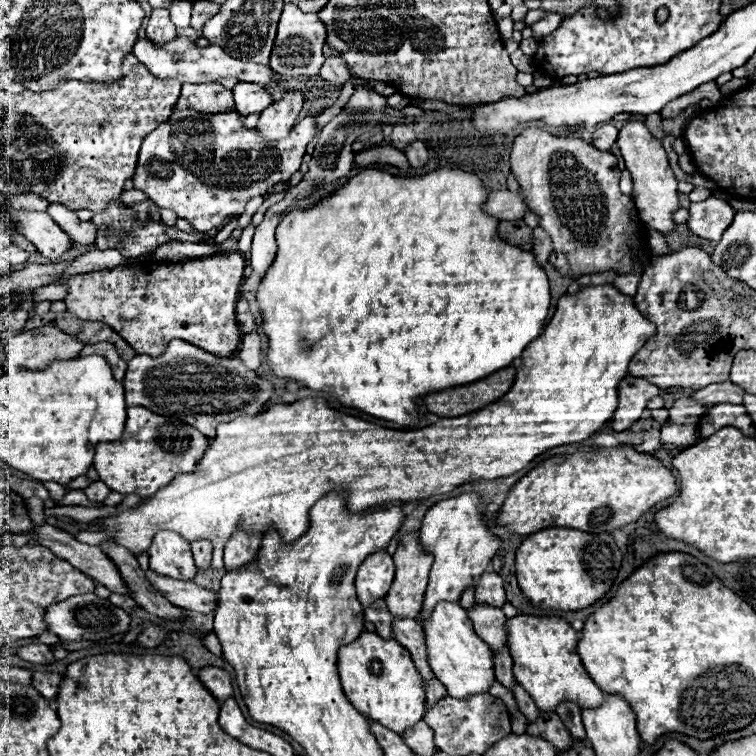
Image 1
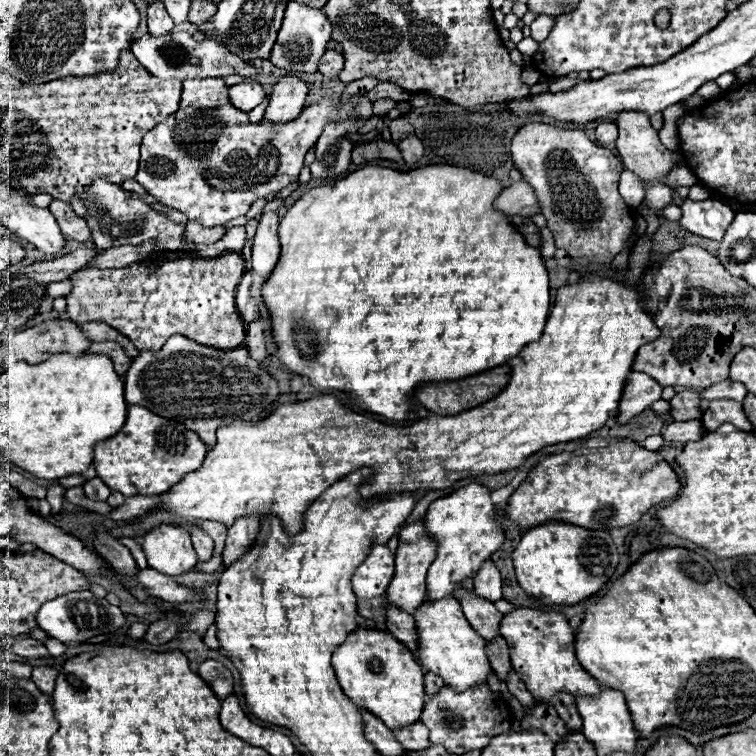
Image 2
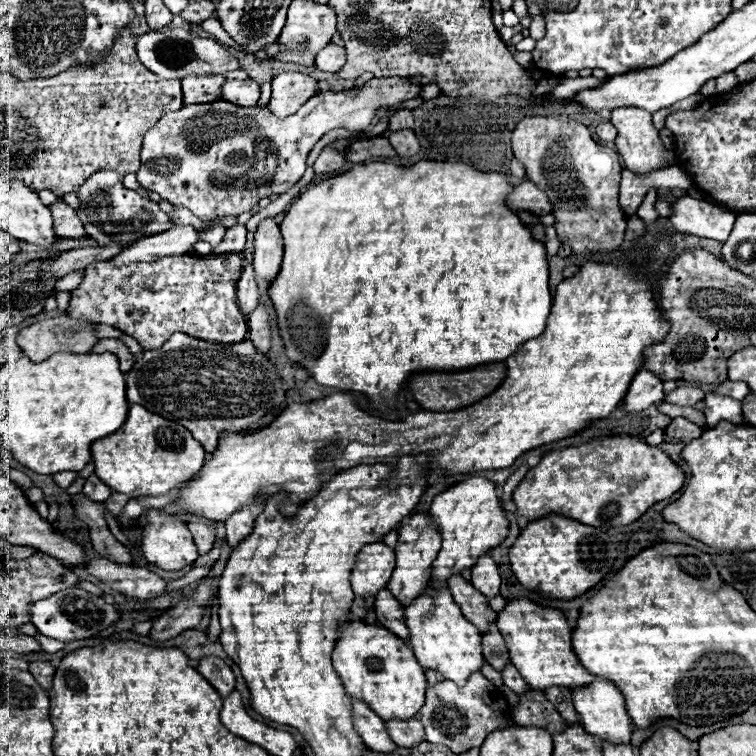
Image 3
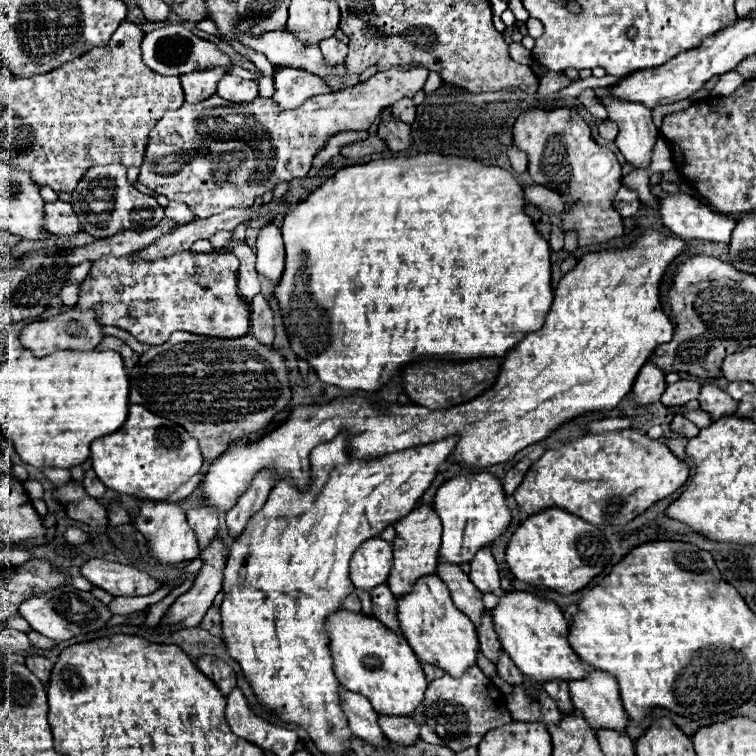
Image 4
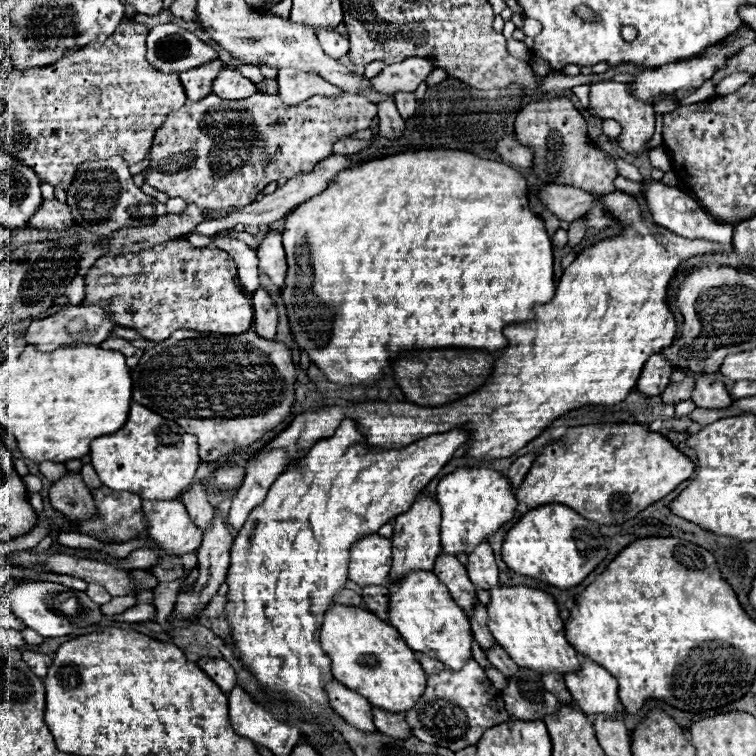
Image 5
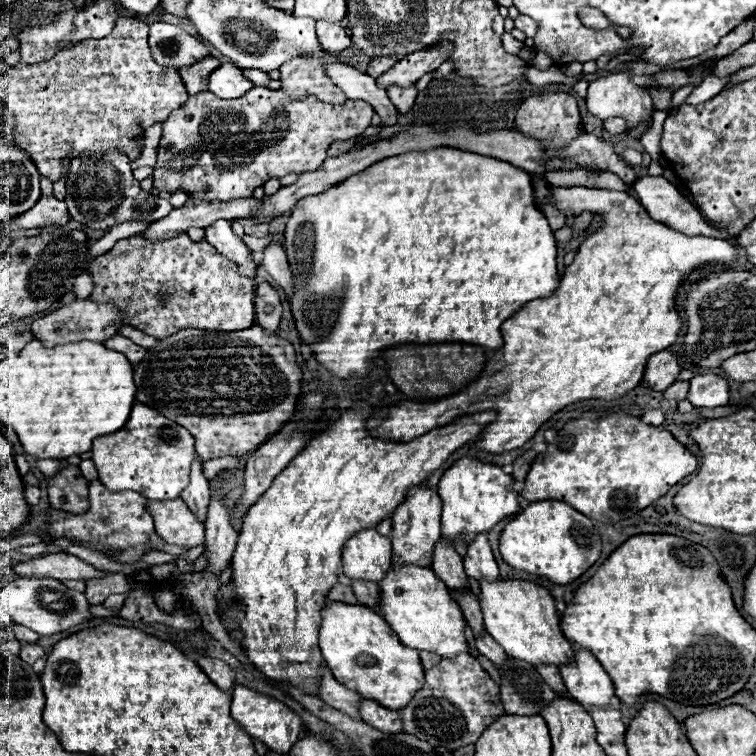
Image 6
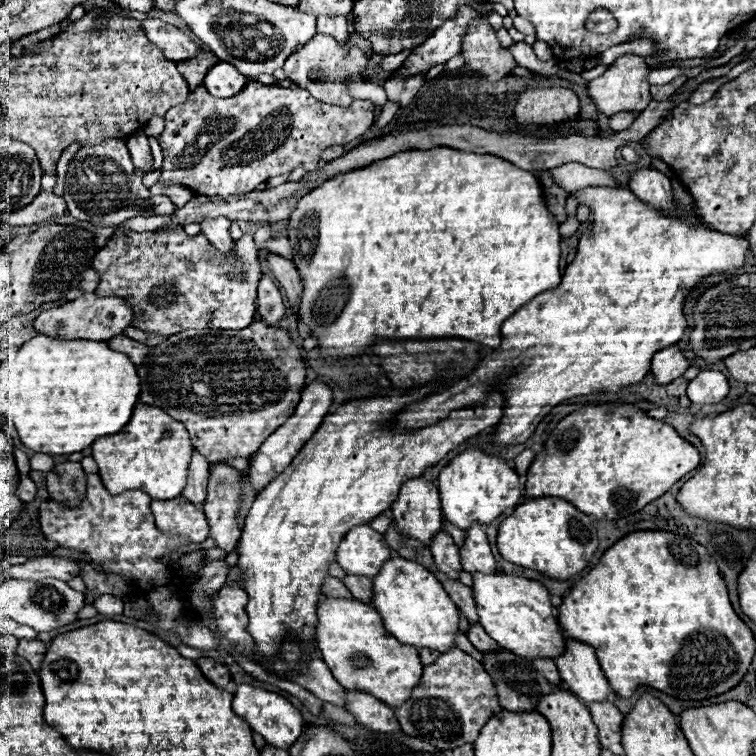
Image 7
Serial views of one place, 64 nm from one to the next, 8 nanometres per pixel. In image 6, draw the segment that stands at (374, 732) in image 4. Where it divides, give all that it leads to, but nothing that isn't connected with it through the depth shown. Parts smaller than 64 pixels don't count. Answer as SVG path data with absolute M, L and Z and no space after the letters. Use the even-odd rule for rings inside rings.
M324 668L324 676L322 676L322 682L320 682L320 698L328 706L340 710L342 714L362 722L362 716L360 716L362 696L354 690L348 690L340 682L336 682L336 678L332 676L332 672L328 668Z

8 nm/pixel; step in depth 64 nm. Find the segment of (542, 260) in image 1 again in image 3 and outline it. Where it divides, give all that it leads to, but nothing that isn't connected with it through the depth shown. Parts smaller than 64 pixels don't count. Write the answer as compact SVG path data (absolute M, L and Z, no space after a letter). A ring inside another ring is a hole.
M552 226L546 228L546 242L544 242L544 246L546 246L546 254L548 256L554 256L558 252L558 248L560 248L560 240L558 240L556 230Z

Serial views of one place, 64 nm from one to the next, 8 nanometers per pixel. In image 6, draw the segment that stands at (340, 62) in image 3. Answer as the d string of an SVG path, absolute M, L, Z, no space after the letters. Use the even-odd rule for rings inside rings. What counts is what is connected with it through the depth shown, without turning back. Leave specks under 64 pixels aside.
M320 20L320 22L316 22L316 32L318 32L318 40L320 40L322 48L332 56L340 56L346 48L350 48L350 38L346 36L340 22L328 24L328 22Z

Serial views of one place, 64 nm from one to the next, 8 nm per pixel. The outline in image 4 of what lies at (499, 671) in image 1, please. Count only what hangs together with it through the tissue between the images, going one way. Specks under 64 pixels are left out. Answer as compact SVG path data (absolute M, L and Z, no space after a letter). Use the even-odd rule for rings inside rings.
M488 612L482 616L482 624L478 626L478 640L480 640L480 652L496 664L496 660L500 658L500 652L502 652L502 644L498 640L498 634L494 630L494 624L492 624L492 618L488 616Z

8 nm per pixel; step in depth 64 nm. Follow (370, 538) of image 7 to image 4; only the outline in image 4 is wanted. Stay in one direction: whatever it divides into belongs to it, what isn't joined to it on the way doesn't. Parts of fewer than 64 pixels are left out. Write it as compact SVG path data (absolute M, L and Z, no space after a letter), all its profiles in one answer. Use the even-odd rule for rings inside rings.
M372 538L354 552L350 560L350 580L358 590L370 592L370 588L388 580L392 564L392 546L386 540Z

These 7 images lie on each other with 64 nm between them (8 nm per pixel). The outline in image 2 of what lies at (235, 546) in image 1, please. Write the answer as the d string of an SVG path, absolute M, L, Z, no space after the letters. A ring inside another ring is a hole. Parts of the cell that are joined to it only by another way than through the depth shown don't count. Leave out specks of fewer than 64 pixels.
M256 516L236 520L234 526L228 530L226 546L222 552L224 566L230 566L236 560L240 560L248 552L248 548L252 548L252 544L256 544L258 532L260 532L260 520Z

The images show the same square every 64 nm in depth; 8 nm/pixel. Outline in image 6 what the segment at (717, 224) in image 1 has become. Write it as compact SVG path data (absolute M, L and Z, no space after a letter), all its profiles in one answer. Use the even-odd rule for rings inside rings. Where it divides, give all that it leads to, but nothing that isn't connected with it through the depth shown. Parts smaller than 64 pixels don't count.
M644 176L632 184L634 192L638 194L642 206L648 210L648 214L658 220L660 224L668 224L670 228L686 234L686 236L710 236L710 238L722 238L722 240L732 240L732 234L728 234L722 228L716 228L712 222L708 222L702 212L696 208L692 200L682 196L674 184L670 184L662 176Z

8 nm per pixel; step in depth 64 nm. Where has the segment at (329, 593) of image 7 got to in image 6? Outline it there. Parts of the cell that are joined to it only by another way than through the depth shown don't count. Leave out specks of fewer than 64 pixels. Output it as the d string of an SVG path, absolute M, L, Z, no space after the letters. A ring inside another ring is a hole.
M336 584L332 590L330 590L330 600L334 600L334 602L346 602L346 604L358 604L358 600L356 600L356 596L354 596L354 592L352 592L352 588L348 588L348 586L344 586L344 584Z

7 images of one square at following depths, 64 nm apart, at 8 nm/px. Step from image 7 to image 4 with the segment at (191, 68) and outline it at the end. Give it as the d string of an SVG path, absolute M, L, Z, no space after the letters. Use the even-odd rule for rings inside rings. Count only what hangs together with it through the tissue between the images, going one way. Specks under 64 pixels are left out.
M214 68L214 70L192 72L192 74L180 76L186 102L194 104L200 100L208 100L212 94L216 94L218 82L224 78L224 72L226 70L222 70L222 68Z

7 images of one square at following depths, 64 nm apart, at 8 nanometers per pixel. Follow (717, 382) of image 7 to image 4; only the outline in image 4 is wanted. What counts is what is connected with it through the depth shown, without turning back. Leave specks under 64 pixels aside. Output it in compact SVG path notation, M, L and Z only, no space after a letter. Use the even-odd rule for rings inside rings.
M702 384L698 402L700 402L700 408L712 416L712 420L718 420L724 416L734 416L734 412L738 410L738 402L712 384Z

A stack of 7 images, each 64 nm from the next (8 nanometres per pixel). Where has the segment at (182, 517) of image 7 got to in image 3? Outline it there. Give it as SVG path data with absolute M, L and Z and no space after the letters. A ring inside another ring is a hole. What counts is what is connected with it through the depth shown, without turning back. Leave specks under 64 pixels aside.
M146 510L138 522L146 522L142 532L142 552L148 564L174 572L192 566L200 556L188 526L160 510Z

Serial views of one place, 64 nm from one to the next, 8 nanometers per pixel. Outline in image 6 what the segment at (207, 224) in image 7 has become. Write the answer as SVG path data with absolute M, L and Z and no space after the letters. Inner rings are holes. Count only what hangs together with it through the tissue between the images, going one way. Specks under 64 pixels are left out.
M220 220L214 226L206 228L206 240L212 244L220 254L228 256L232 262L238 264L238 272L248 278L256 278L258 264L252 258L252 250L232 232L228 220Z

